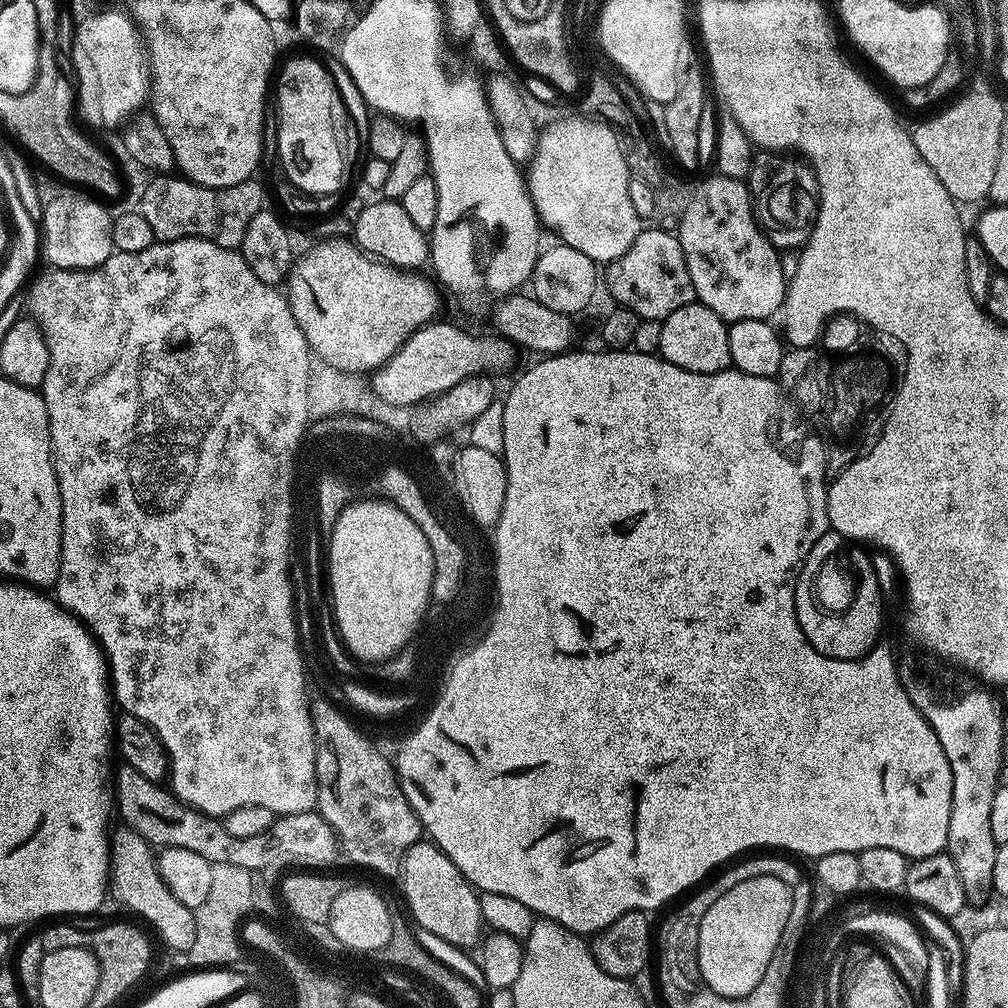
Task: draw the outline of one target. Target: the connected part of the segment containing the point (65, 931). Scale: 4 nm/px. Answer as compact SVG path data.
M52 922L48 929L38 936L46 950L78 946L88 948L98 958L100 977L100 998L108 1004L116 1004L148 972L148 963L152 960L152 944L132 924L104 924L88 933L84 928L75 928L72 922Z

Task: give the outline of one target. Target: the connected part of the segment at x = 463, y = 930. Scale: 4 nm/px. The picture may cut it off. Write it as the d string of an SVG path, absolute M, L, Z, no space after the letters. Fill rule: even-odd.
M431 842L415 844L404 853L399 872L404 900L419 927L430 930L430 934L438 934L438 938L446 938L446 942L465 950L472 950L472 947L475 949L481 943L486 923L480 909L477 889L461 874L458 866L450 862L441 848Z

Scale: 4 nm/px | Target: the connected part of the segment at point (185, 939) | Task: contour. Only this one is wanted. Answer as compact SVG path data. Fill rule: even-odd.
M127 826L113 831L110 843L111 866L109 887L111 895L130 911L144 918L158 932L159 936L175 952L189 952L196 939L194 912L178 902L162 882L157 872L153 849L148 841Z

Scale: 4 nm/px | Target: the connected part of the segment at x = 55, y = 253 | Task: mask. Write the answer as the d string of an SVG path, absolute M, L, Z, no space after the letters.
M76 190L68 191L72 192L59 194L54 202L42 208L42 256L49 260L52 268L97 268L99 264L106 262L106 258L110 258L114 251L113 213L108 213L99 204L101 201L91 195L81 194Z

